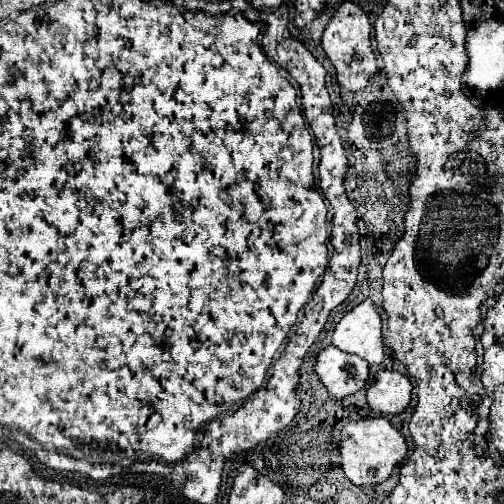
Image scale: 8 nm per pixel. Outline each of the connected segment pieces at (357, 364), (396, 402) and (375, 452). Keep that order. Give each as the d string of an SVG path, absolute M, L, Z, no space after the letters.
M331 344L317 356L315 372L333 396L343 398L365 386L369 364L363 358L343 352Z
M381 370L367 390L367 404L379 414L401 414L411 400L411 382L401 372Z
M363 418L359 422L349 422L343 428L339 452L341 468L353 484L375 486L379 482L385 482L391 476L391 472L403 462L403 458L407 456L407 442L403 434L387 418Z

